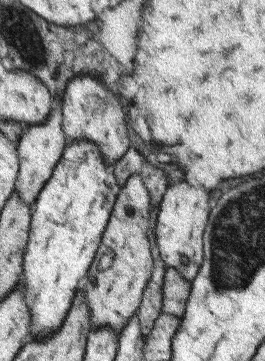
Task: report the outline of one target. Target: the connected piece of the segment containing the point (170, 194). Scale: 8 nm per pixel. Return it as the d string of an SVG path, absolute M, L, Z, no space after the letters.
M186 182L168 185L164 200L157 205L156 252L166 268L175 268L184 280L190 281L203 263L203 232L208 222L208 192Z

